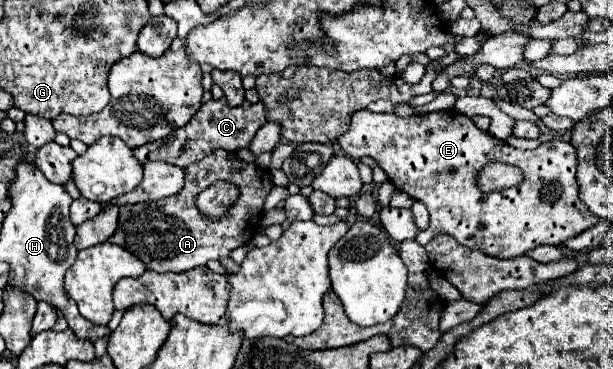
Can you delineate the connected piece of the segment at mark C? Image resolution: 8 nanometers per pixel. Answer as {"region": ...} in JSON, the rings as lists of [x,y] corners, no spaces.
{"region":[[[225,98],[209,100],[203,104],[203,108],[199,110],[199,116],[195,116],[195,120],[191,120],[191,124],[177,128],[165,140],[155,140],[151,144],[143,144],[141,148],[135,148],[133,154],[141,164],[153,162],[153,160],[163,160],[163,162],[175,164],[179,168],[187,168],[189,164],[203,160],[203,156],[209,156],[217,148],[227,148],[229,152],[235,152],[239,148],[249,148],[255,132],[265,122],[267,122],[267,108],[261,102],[257,102],[257,104],[243,102],[241,106],[229,106]]]}

